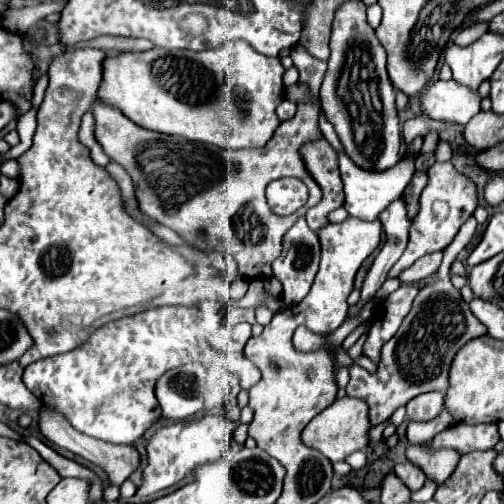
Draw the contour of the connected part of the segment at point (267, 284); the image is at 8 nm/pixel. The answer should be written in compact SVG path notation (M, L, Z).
M274 276L268 278L268 280L264 280L264 290L266 290L266 294L272 296L272 298L280 298L280 296L282 296L282 284L280 284L280 280L276 280Z

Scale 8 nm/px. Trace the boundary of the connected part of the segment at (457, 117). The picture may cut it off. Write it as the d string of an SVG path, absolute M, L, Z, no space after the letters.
M438 80L420 92L420 104L432 120L452 120L466 124L480 112L480 94L454 84L454 80Z

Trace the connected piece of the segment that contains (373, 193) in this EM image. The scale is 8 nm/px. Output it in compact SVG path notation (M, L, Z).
M320 114L320 130L324 134L324 138L338 150L340 154L340 172L342 172L342 180L344 180L344 194L346 194L346 200L344 200L344 208L348 210L350 216L356 216L360 220L376 220L378 218L378 212L382 212L382 208L386 204L390 204L390 200L396 200L398 196L402 196L404 188L410 184L416 168L414 168L414 160L400 160L394 168L386 170L386 172L366 172L362 168L358 168L356 164L352 164L352 160L344 154L342 146L340 146L340 140L334 132L334 128L324 120L324 116Z

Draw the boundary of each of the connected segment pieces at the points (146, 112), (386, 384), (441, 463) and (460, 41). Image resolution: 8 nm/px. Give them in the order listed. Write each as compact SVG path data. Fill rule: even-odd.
M228 40L218 48L202 52L166 50L156 46L146 52L122 52L118 56L106 56L102 60L102 84L98 88L96 100L122 110L128 120L146 130L184 136L188 140L238 150L250 146L264 146L278 128L280 120L276 116L276 106L284 100L282 74L284 68L278 58L262 56L244 40ZM228 72L234 74L232 82L226 80Z
M470 218L460 228L460 232L452 240L452 244L444 250L444 260L436 272L436 276L440 276L440 280L430 282L424 288L420 288L420 292L412 304L412 310L406 316L406 320L402 322L400 330L396 332L396 336L392 340L388 340L384 344L378 372L370 374L368 370L358 368L358 364L354 364L350 368L350 382L346 386L346 394L368 402L372 426L388 420L398 406L408 404L418 394L424 394L430 390L446 392L450 364L452 364L454 356L458 354L458 350L464 344L468 344L470 340L488 334L486 328L478 322L478 318L470 312L470 306L462 300L460 290L456 290L450 282L450 266L456 260L456 256L460 254L460 250L472 240L476 226L478 226L476 218Z
M418 442L418 444L408 444L406 446L406 458L414 464L418 464L428 478L436 480L438 484L442 484L442 480L446 480L450 476L450 472L454 472L460 456L454 448L438 448L438 450L426 450L426 442Z
M478 24L478 26L470 26L470 28L462 28L460 34L454 38L453 43L458 46L468 46L474 40L478 40L484 32L488 30L488 24Z

